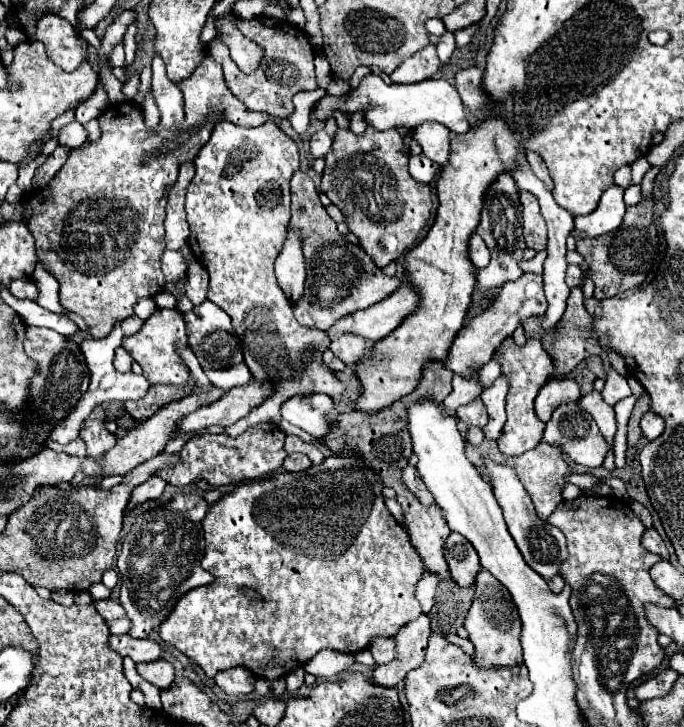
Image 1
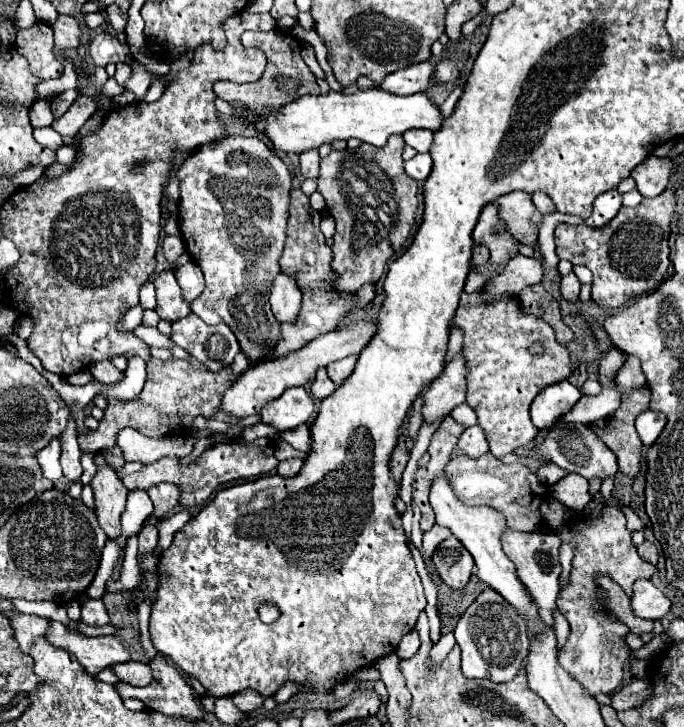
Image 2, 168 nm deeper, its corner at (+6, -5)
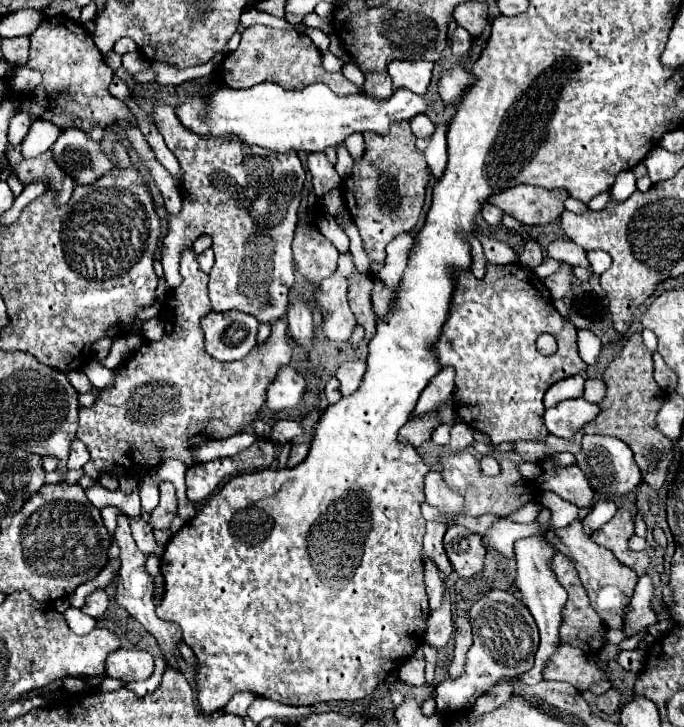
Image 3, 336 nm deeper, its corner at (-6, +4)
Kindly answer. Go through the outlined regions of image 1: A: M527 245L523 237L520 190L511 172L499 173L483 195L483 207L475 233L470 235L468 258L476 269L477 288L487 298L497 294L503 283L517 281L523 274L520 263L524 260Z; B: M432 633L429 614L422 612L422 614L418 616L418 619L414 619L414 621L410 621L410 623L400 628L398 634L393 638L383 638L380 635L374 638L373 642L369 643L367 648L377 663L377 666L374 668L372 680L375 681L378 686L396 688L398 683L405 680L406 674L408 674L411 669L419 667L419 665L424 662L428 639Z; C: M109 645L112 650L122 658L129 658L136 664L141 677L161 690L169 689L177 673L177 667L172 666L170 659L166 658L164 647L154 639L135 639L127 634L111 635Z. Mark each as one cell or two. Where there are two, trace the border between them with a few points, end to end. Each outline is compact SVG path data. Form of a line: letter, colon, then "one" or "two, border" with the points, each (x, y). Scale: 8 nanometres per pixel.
A: two, border (475, 231), (485, 243), (490, 255), (489, 261), (476, 270)
B: two, border (393, 637), (394, 657), (388, 662), (377, 665)
C: two, border (165, 658), (162, 657), (150, 662), (137, 664)

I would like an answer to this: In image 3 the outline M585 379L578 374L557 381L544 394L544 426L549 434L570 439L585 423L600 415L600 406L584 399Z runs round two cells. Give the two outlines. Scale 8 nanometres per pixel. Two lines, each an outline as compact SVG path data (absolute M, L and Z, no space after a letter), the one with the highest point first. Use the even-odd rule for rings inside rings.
M580 374L557 381L557 383L551 385L550 388L547 389L546 394L544 394L544 408L551 408L566 400L582 397L584 389L585 379Z
M584 396L569 399L554 407L545 408L544 426L547 426L549 434L570 439L585 423L600 415L600 411L599 404L587 401Z

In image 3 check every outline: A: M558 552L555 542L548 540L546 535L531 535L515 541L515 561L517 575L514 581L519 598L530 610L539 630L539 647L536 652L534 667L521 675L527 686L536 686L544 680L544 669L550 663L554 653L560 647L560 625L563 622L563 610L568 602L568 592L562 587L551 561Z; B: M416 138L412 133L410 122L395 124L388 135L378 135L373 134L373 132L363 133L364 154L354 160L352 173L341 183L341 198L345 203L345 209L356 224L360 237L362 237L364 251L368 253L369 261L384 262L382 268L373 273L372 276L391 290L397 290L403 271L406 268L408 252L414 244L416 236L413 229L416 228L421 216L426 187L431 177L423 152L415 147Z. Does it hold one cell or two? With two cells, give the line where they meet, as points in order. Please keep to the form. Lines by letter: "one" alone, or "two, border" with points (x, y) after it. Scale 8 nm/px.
A: one
B: two, border (412, 232), (408, 231), (398, 234), (384, 248), (383, 261)

